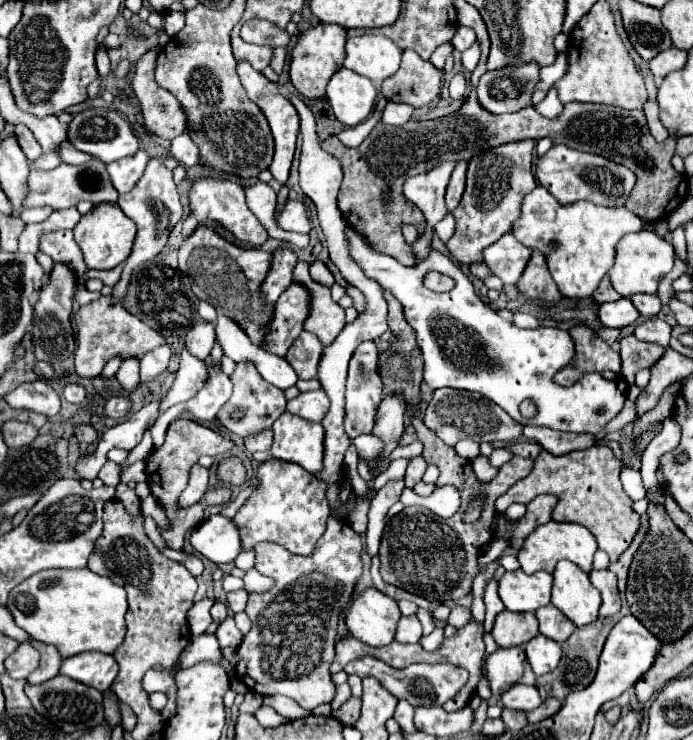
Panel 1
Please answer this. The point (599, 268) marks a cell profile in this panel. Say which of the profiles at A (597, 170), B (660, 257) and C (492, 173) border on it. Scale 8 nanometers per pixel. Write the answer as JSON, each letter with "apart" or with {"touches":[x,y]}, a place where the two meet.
{"A":{"touches":[577,200]},"B":{"touches":[615,247]},"C":{"touches":[520,207]}}

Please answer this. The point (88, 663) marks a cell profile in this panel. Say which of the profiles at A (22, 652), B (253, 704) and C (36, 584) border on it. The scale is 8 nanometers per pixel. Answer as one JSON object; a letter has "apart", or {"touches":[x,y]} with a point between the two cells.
{"A":"apart","B":"apart","C":{"touches":[88,651]}}

